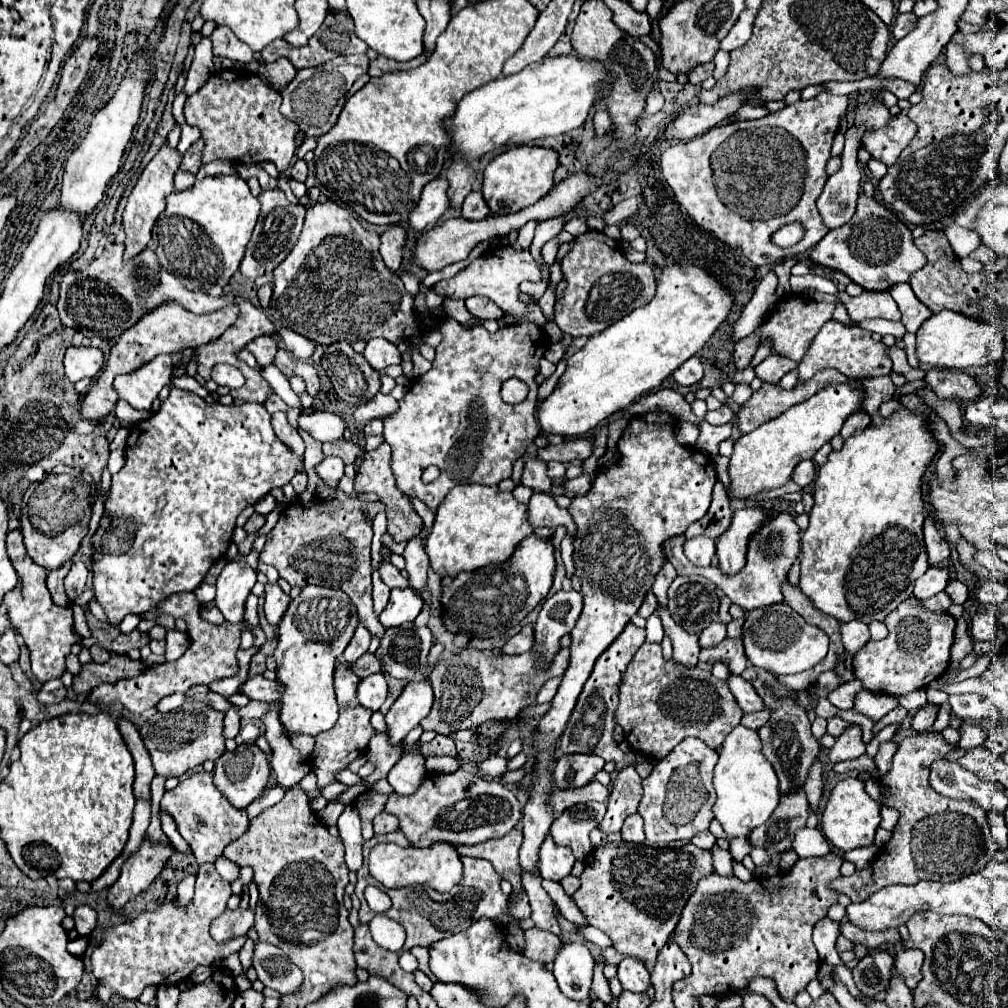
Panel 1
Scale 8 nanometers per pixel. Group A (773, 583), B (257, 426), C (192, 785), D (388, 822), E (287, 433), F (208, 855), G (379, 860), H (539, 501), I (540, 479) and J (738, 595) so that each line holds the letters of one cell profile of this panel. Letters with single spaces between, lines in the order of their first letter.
A J
B
C F
D
E
G
H
I

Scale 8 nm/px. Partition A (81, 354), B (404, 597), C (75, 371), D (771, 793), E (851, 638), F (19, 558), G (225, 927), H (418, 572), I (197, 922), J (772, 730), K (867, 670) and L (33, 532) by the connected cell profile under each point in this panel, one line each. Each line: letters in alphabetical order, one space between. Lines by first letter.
A C
B
D
E
F
G
H
I
J
K
L

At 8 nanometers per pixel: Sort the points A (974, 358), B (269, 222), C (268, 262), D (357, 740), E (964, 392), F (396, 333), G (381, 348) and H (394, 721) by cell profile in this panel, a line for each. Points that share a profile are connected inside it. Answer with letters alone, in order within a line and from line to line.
A
B C
D
E
F
G
H

